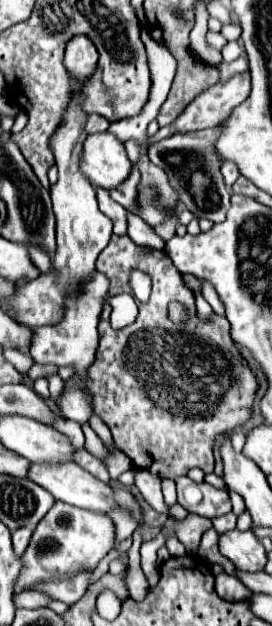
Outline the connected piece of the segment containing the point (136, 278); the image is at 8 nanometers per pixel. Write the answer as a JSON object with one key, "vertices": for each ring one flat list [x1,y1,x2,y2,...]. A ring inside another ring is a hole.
{"vertices":[[134,270,130,274,130,288,132,288,134,298,138,298,140,302,148,302,148,296,150,296,150,278,144,272]]}

